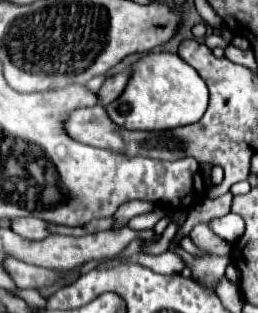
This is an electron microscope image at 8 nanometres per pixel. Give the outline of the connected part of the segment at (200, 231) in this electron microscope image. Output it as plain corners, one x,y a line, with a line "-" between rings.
207,223
195,225
193,231
189,233
189,237
191,237
191,241
193,241
199,249
213,251
213,255
229,255
229,251
231,251
231,247
229,247
229,245
223,245
223,243
221,243
221,237
217,237

